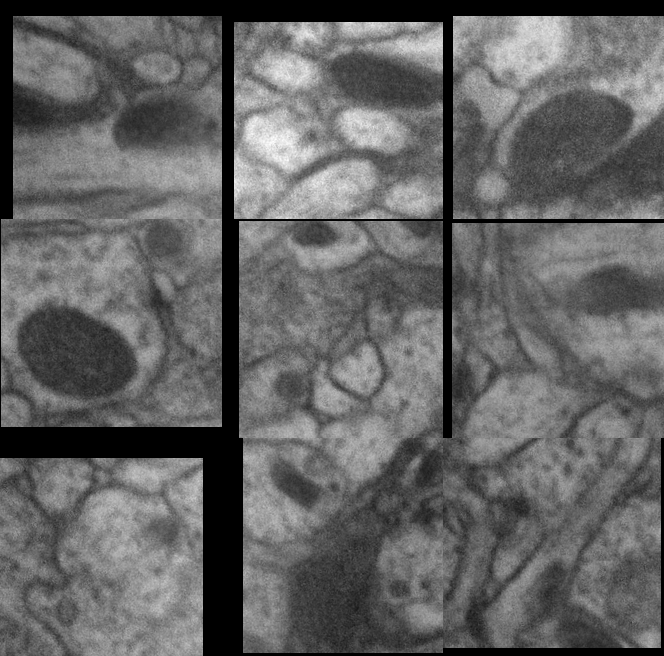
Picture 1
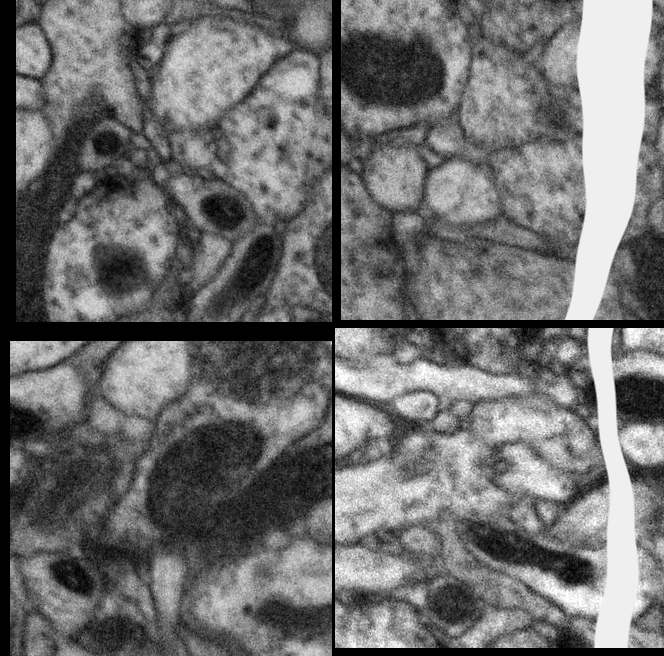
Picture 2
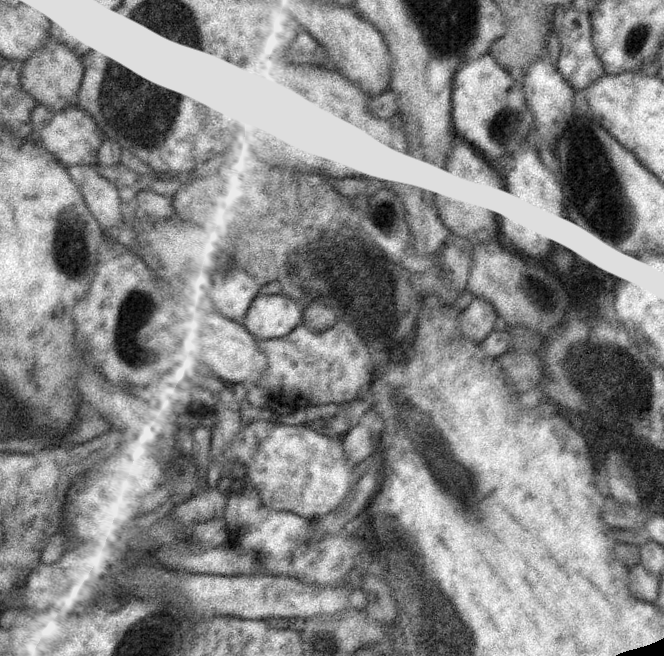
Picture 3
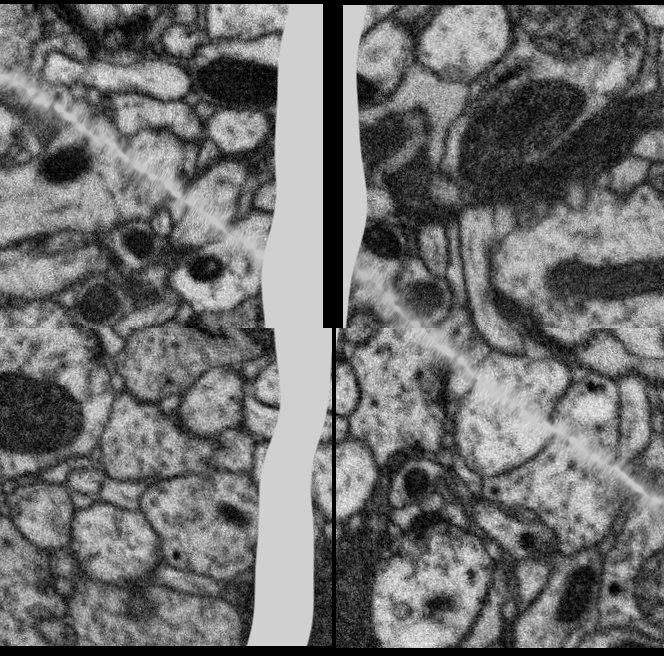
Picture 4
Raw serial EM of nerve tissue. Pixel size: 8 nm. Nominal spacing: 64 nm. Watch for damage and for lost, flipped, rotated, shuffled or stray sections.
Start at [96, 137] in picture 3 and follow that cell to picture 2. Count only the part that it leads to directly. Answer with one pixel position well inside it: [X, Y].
[395, 178]

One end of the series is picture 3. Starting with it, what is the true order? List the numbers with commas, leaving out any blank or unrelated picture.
3, 1, 4, 2

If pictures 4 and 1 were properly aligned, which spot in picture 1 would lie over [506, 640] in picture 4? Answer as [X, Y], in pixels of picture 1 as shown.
[472, 625]

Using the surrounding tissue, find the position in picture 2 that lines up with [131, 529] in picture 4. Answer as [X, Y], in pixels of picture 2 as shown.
[482, 188]

